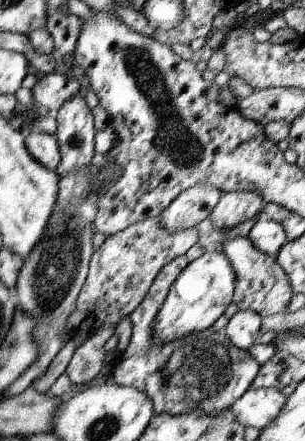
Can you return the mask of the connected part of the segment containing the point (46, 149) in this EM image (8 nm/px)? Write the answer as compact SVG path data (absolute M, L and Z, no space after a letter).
M30 130L24 137L29 154L49 170L56 171L61 162L61 152L56 135L41 130Z

